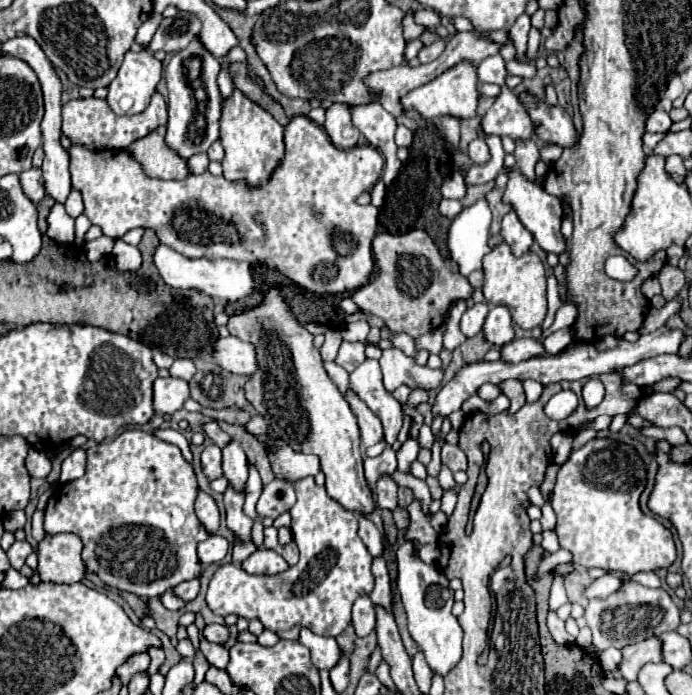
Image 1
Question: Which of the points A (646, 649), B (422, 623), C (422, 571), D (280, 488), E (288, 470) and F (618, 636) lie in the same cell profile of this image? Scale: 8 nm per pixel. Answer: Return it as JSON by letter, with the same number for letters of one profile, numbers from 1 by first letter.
{"A":1,"B":2,"C":2,"D":3,"E":4,"F":5}

